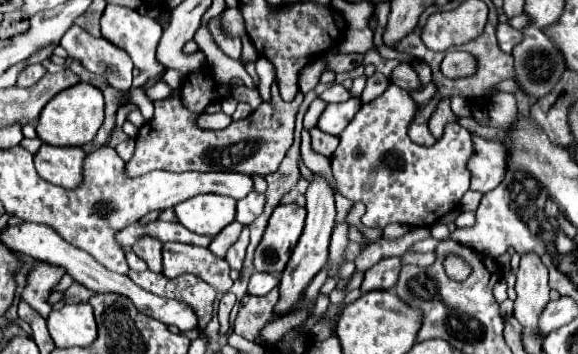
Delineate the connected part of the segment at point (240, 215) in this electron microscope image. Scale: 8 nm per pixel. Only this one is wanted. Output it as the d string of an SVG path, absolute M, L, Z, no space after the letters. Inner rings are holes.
M257 191L249 193L245 199L239 199L237 201L237 221L243 225L253 223L263 213L263 205L265 205L265 195Z

